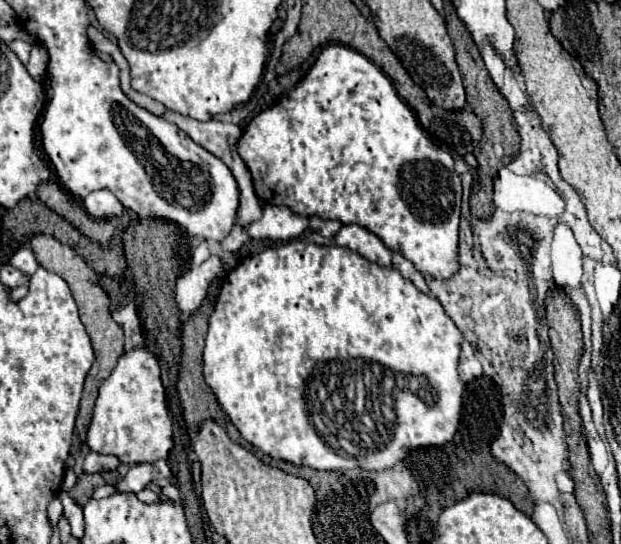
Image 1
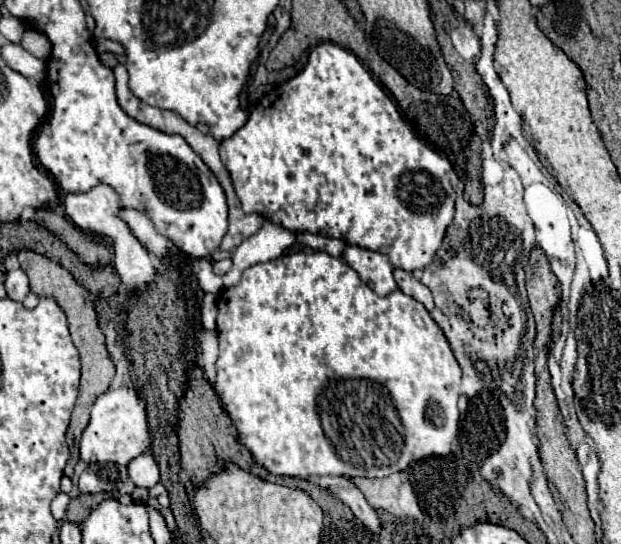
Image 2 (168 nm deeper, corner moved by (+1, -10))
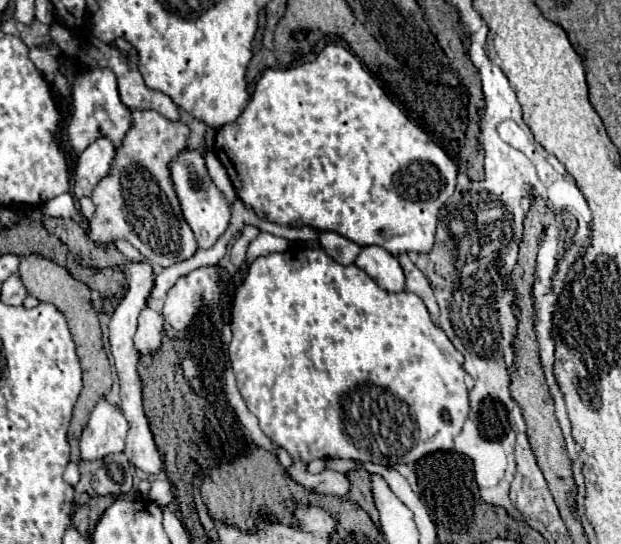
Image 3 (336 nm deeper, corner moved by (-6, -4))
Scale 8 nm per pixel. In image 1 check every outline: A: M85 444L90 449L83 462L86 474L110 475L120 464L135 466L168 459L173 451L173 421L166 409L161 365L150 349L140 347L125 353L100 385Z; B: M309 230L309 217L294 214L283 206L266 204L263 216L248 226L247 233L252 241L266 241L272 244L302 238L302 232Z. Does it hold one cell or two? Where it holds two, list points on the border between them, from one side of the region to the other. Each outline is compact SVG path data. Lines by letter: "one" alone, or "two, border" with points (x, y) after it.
A: two, border (90, 451), (113, 454), (121, 463)
B: one

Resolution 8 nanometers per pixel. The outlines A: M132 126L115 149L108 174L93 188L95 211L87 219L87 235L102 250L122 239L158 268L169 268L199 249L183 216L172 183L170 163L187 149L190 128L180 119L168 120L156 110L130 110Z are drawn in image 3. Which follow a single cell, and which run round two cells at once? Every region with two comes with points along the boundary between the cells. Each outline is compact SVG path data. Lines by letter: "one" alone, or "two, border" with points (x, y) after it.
A: one

